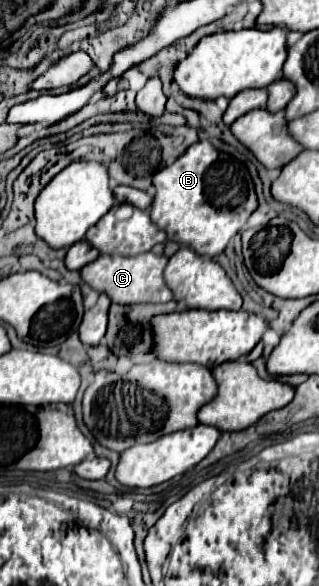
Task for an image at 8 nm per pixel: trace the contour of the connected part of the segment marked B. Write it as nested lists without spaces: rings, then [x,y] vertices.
[[[207,141],[191,145],[173,165],[155,173],[153,187],[157,191],[151,203],[151,221],[167,233],[169,241],[195,249],[205,259],[223,253],[229,239],[257,209],[253,181],[245,165],[219,153]]]

